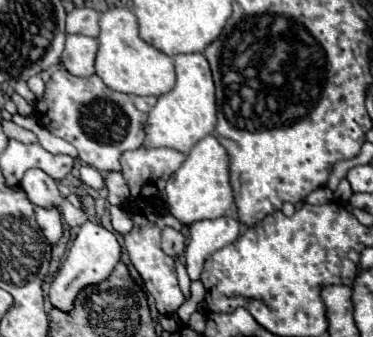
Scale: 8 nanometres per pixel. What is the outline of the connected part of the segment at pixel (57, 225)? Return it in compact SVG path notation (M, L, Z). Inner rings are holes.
M36 206L36 220L38 220L38 226L42 228L44 236L56 244L62 236L62 218L60 218L60 210L56 206L52 208L42 208L42 206Z

